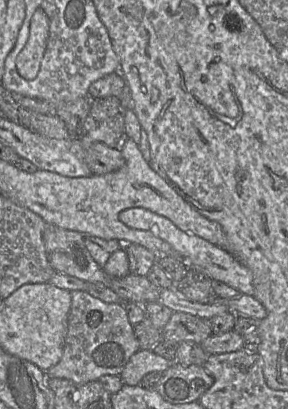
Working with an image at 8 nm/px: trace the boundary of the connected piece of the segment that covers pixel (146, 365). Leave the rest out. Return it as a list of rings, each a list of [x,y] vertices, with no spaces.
[[[139,350],[131,356],[130,360],[119,375],[124,384],[129,386],[139,385],[141,379],[148,373],[164,373],[171,362],[155,354],[152,350]]]

